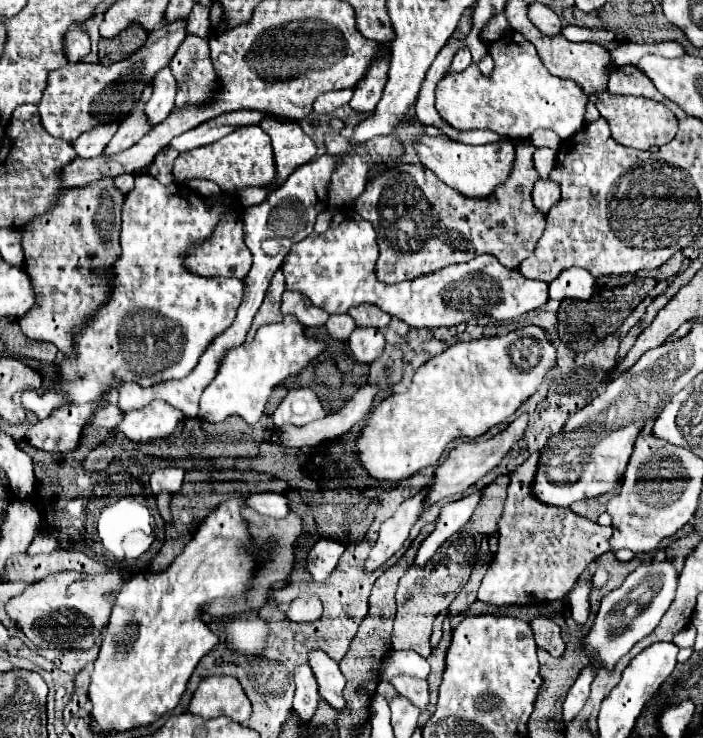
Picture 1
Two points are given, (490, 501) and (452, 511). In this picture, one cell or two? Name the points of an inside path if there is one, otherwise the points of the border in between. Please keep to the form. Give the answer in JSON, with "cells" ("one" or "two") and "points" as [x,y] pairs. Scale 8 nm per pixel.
{"cells":"two","points":[[461,534],[462,529],[469,522],[480,502],[480,492]]}

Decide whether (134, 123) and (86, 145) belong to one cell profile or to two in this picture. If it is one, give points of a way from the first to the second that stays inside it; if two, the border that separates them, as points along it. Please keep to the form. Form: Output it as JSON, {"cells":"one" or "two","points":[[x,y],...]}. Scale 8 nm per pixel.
{"cells":"two","points":[[103,155],[103,150],[107,147],[107,144],[111,141],[111,138],[113,138],[115,132],[117,132],[118,130],[119,122]]}

